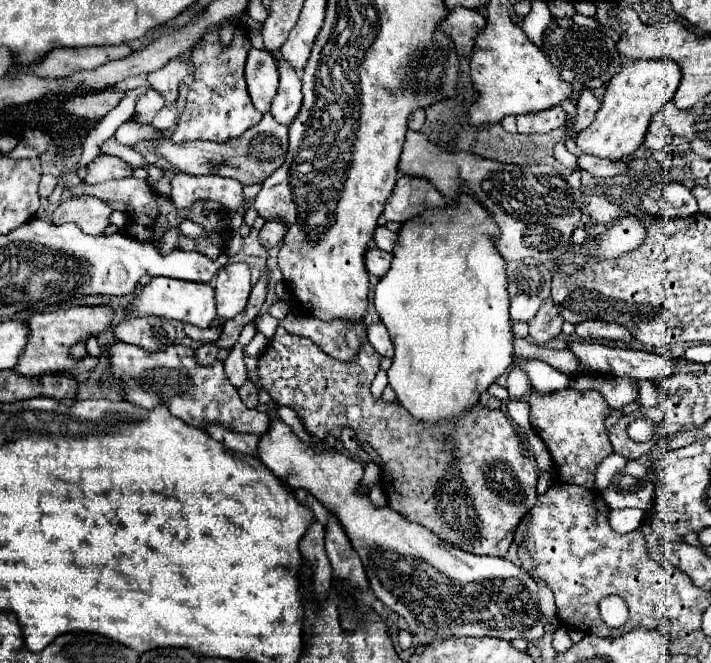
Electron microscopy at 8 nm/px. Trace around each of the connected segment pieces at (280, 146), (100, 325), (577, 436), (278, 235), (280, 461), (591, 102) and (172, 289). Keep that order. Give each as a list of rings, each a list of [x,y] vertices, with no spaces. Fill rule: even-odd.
[[[266,113],[264,119],[254,125],[252,129],[244,131],[240,137],[224,141],[224,143],[212,143],[212,141],[184,141],[184,143],[172,143],[168,139],[168,133],[164,137],[154,141],[154,153],[164,157],[172,169],[194,173],[194,175],[222,175],[232,177],[240,181],[242,185],[254,185],[264,183],[268,175],[272,175],[286,159],[288,151],[288,127],[276,125],[272,121],[272,115]]]
[[[70,307],[70,309],[58,309],[58,311],[46,311],[32,315],[28,323],[28,343],[14,367],[16,373],[24,377],[36,377],[44,373],[84,373],[92,371],[96,367],[96,357],[84,357],[80,361],[72,359],[68,355],[68,349],[78,343],[86,341],[88,335],[98,335],[104,329],[110,327],[112,321],[112,309],[110,307]]]
[[[564,389],[552,395],[532,393],[528,397],[530,403],[530,423],[534,431],[538,431],[540,439],[546,443],[554,469],[560,481],[570,485],[580,485],[586,489],[596,489],[596,469],[608,455],[614,453],[614,447],[608,439],[606,417],[612,413],[606,399],[598,391],[574,391]]]
[[[266,221],[266,225],[260,229],[258,239],[260,239],[262,247],[272,249],[272,247],[280,245],[280,241],[286,235],[286,231],[288,231],[288,227],[282,221]]]
[[[278,417],[270,419],[268,431],[260,437],[258,459],[278,477],[286,479],[290,487],[306,489],[338,519],[348,541],[352,543],[354,551],[360,555],[364,563],[370,587],[374,589],[376,597],[394,613],[406,619],[410,633],[418,637],[420,645],[430,645],[436,639],[446,641],[450,637],[498,637],[508,641],[522,637],[534,641],[542,635],[544,631],[542,615],[530,615],[530,613],[540,613],[536,581],[528,573],[524,573],[522,567],[514,565],[508,559],[480,557],[480,555],[464,553],[462,549],[456,549],[452,545],[444,545],[444,541],[440,541],[434,533],[424,529],[424,525],[408,521],[406,517],[402,517],[402,513],[394,511],[392,507],[372,505],[368,493],[364,493],[360,487],[364,475],[362,463],[338,451],[322,453],[312,449],[310,445],[300,441],[298,435]]]
[[[582,89],[580,99],[578,99],[578,105],[576,105],[576,107],[578,107],[578,117],[576,117],[576,121],[574,121],[572,131],[578,133],[578,131],[586,129],[586,127],[594,121],[600,105],[602,105],[602,103],[592,95],[590,89]]]
[[[154,277],[148,285],[144,285],[142,293],[136,295],[128,307],[128,317],[166,317],[182,323],[196,325],[206,329],[211,322],[217,319],[215,292],[210,285],[196,285],[190,281],[176,281],[168,277]]]

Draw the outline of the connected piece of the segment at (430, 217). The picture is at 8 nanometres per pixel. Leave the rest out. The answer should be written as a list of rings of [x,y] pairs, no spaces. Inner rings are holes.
[[[466,193],[456,197],[454,205],[446,209],[434,207],[402,223],[398,231],[392,265],[374,289],[374,303],[396,347],[394,363],[388,369],[388,383],[396,391],[398,401],[418,419],[432,423],[458,417],[472,403],[478,403],[480,393],[516,359],[508,315],[506,259],[496,247],[498,237],[500,229],[490,213]]]

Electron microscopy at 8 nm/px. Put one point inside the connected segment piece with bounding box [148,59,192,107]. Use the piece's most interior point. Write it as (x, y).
(166, 81)

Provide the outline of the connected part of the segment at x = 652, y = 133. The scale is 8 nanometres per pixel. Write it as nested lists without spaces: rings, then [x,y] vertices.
[[[658,113],[646,133],[646,139],[644,139],[644,145],[650,149],[650,151],[660,151],[660,149],[666,149],[670,147],[672,143],[672,131],[670,127],[666,125],[664,121],[664,115]]]

